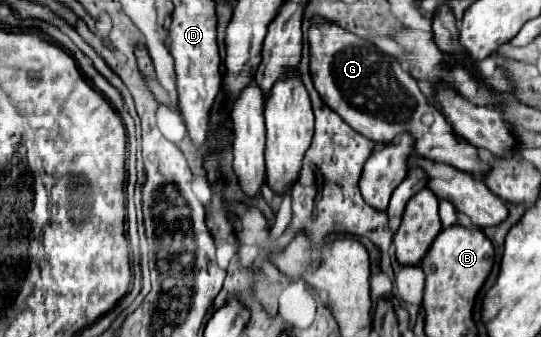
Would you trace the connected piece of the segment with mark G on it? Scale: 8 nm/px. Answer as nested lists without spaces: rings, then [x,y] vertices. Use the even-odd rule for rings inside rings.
[[[320,18],[310,24],[308,42],[314,88],[322,100],[356,132],[378,144],[390,144],[396,134],[410,132],[418,156],[450,164],[476,178],[484,178],[490,172],[490,164],[480,160],[478,148],[452,132],[452,126],[446,122],[444,114],[426,100],[418,88],[418,82],[394,56],[384,54],[372,42],[342,30],[338,24]]]

